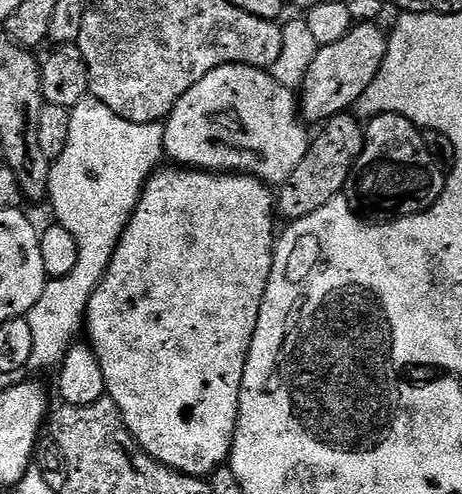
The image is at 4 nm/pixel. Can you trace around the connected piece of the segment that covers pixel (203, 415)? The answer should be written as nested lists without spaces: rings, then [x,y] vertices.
[[[183,166],[161,167],[153,172],[146,182],[138,206],[110,258],[110,266],[90,298],[86,317],[86,340],[92,353],[98,358],[98,366],[102,366],[102,374],[106,378],[107,399],[116,403],[124,424],[142,451],[150,454],[150,458],[154,458],[159,464],[173,468],[175,472],[208,478],[216,469],[229,463],[240,413],[242,374],[246,370],[246,358],[250,342],[254,338],[254,330],[258,326],[258,314],[262,310],[266,286],[270,282],[272,253],[278,239],[276,220],[278,221],[278,216],[273,189],[257,177],[227,172],[206,172],[199,168]]]

